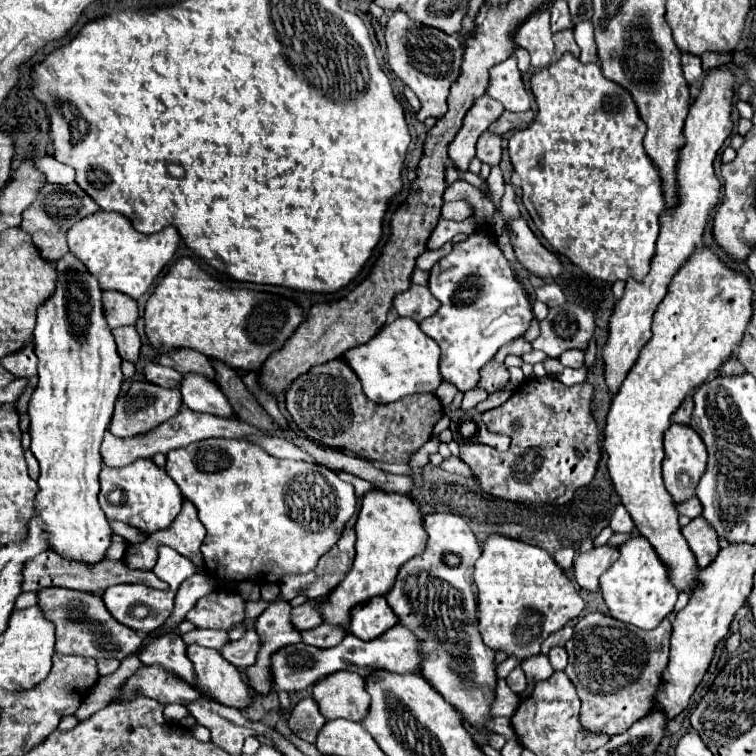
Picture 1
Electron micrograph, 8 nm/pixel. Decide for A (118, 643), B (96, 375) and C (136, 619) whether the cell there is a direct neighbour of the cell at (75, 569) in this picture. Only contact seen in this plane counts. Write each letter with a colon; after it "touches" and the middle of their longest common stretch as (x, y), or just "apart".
A: touches (71, 588)
B: touches (73, 559)
C: touches (117, 584)

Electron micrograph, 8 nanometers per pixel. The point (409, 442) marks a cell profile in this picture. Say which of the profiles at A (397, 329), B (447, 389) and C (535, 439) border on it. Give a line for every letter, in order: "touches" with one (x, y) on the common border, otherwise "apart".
A: touches (374, 400)
B: touches (439, 400)
C: apart

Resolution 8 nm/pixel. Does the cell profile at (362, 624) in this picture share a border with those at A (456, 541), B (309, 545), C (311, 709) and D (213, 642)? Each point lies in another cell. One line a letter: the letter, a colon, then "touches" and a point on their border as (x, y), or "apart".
A: touches (391, 609)
B: apart
C: apart
D: apart

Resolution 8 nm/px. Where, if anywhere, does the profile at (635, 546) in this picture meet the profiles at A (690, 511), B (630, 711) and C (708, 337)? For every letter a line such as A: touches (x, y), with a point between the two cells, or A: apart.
A: apart
B: touches (635, 625)
C: touches (661, 560)

